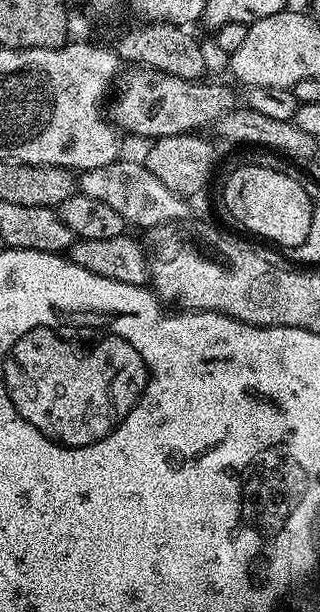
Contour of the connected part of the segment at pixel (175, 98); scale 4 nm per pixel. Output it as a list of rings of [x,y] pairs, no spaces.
[[[138,66],[127,76],[126,73],[119,75],[108,100],[108,112],[119,129],[127,128],[134,136],[157,138],[204,130],[202,128],[208,124],[215,125],[218,119],[236,107],[234,92],[228,85],[206,83],[202,80],[181,80],[166,72]]]

